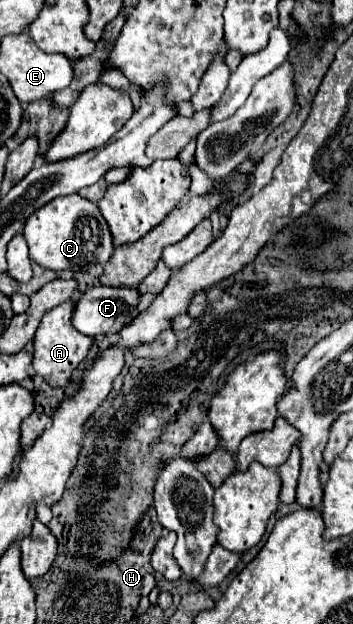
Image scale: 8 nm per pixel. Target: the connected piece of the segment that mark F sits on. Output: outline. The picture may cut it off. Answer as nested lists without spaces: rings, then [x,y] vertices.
[[[94,285],[92,289],[84,291],[78,299],[78,305],[74,309],[74,317],[72,317],[72,325],[88,335],[88,337],[96,337],[98,333],[106,335],[112,331],[120,331],[122,327],[130,325],[136,317],[138,317],[138,299],[140,293],[134,287],[106,287],[106,285]]]

